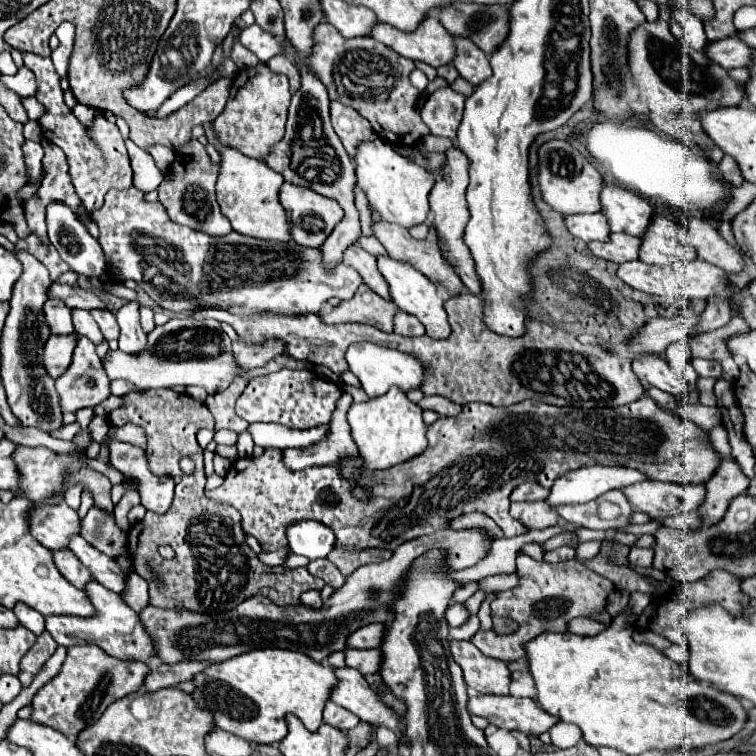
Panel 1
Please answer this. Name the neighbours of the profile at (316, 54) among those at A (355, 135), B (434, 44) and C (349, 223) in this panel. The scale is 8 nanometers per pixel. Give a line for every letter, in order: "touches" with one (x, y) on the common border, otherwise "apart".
A: touches (358, 113)
B: touches (391, 48)
C: touches (318, 79)

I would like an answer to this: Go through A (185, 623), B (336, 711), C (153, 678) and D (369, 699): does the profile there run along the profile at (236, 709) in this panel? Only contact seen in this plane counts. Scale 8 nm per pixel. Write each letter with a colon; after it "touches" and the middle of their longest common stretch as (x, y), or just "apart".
A: touches (270, 647)
B: touches (322, 711)
C: touches (200, 671)
D: touches (335, 683)

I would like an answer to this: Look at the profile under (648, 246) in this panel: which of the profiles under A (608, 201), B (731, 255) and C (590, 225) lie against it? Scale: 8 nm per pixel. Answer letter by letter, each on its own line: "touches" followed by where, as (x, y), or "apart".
A: touches (647, 225)
B: touches (690, 245)
C: apart

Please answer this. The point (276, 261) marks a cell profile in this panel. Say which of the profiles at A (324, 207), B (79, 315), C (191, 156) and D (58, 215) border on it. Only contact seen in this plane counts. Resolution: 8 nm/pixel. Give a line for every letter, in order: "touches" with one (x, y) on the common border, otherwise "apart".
A: touches (305, 246)
B: apart
C: touches (188, 226)
D: touches (104, 257)

